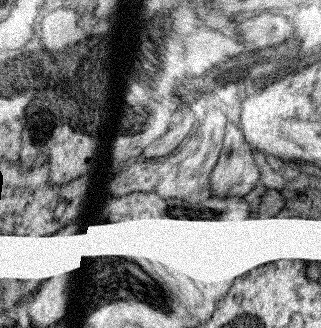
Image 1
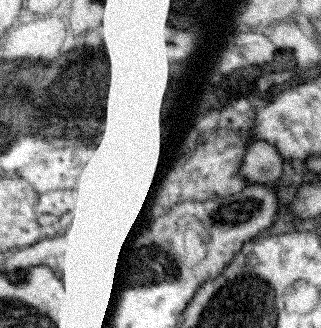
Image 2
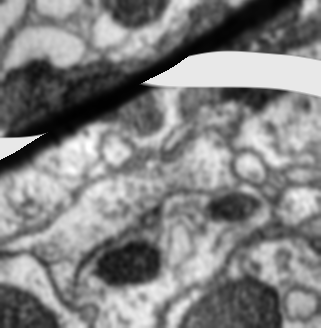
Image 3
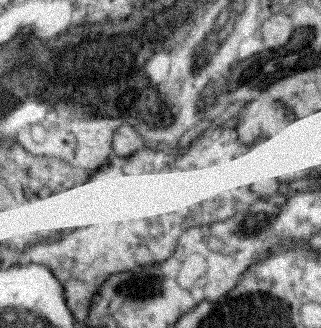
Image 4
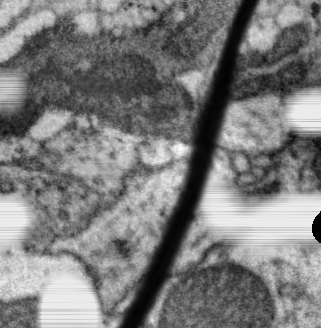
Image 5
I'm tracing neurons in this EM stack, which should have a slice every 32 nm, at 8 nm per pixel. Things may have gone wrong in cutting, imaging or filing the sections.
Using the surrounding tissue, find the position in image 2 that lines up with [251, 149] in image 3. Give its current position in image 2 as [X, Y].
[265, 140]

